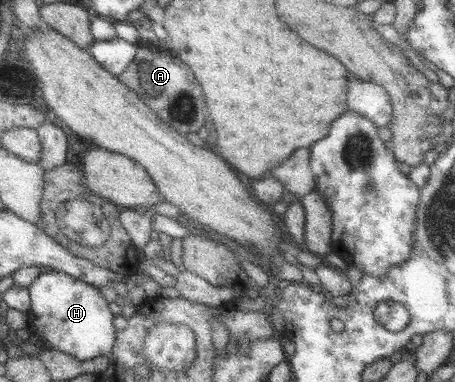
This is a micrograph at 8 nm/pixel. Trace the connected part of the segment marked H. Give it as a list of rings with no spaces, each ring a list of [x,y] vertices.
[[[44,269],[40,277],[29,285],[33,305],[29,313],[28,327],[42,335],[50,349],[68,353],[82,362],[109,356],[115,349],[118,328],[114,323],[116,314],[110,309],[110,301],[101,289],[87,281],[56,269]]]

